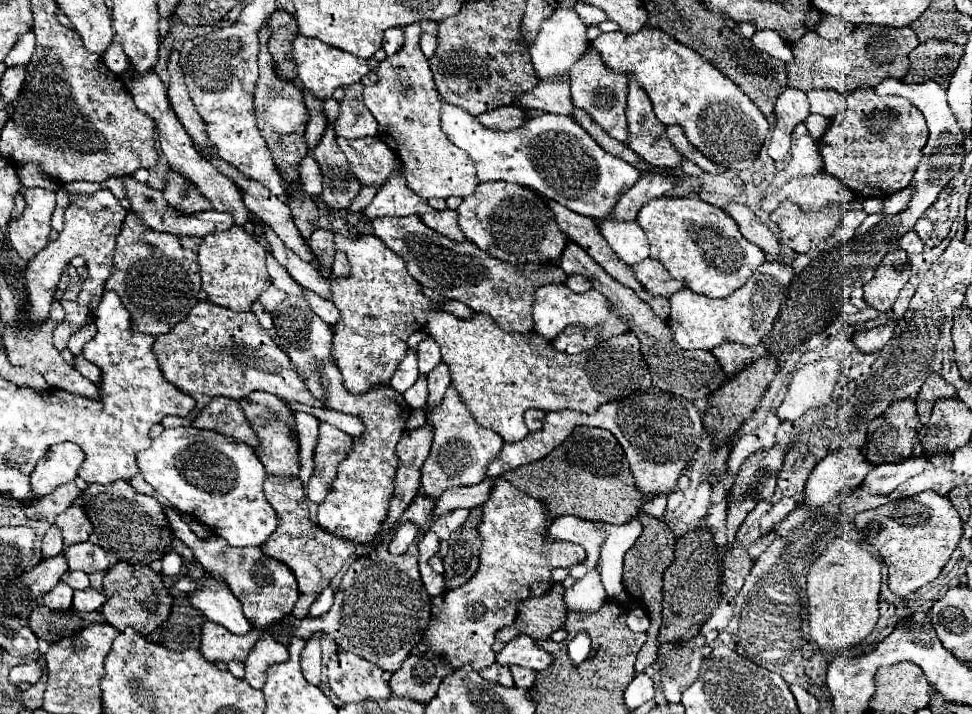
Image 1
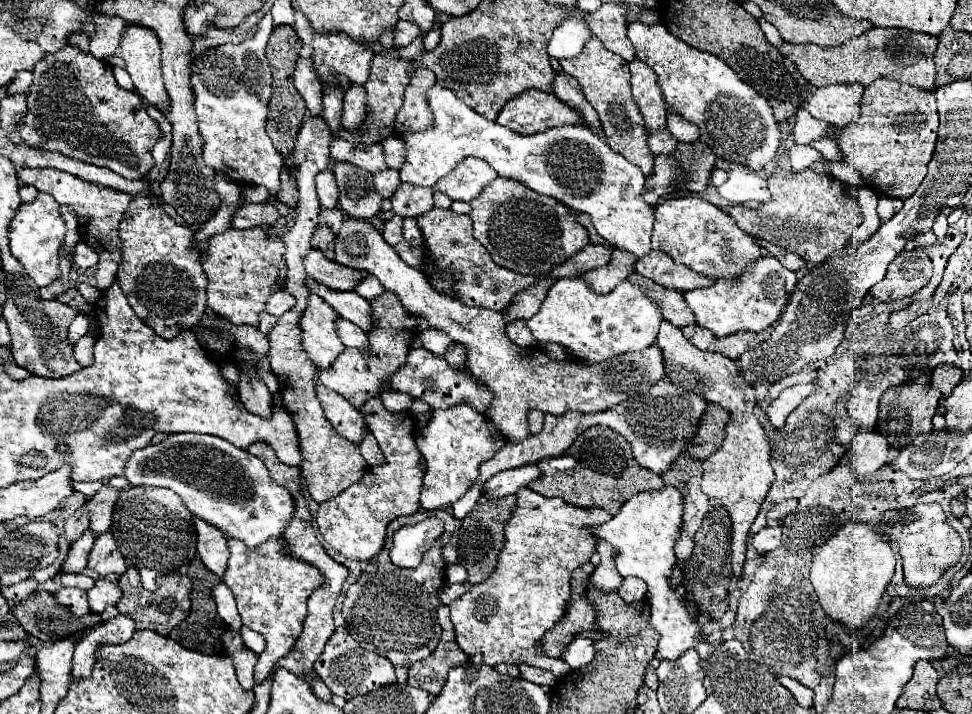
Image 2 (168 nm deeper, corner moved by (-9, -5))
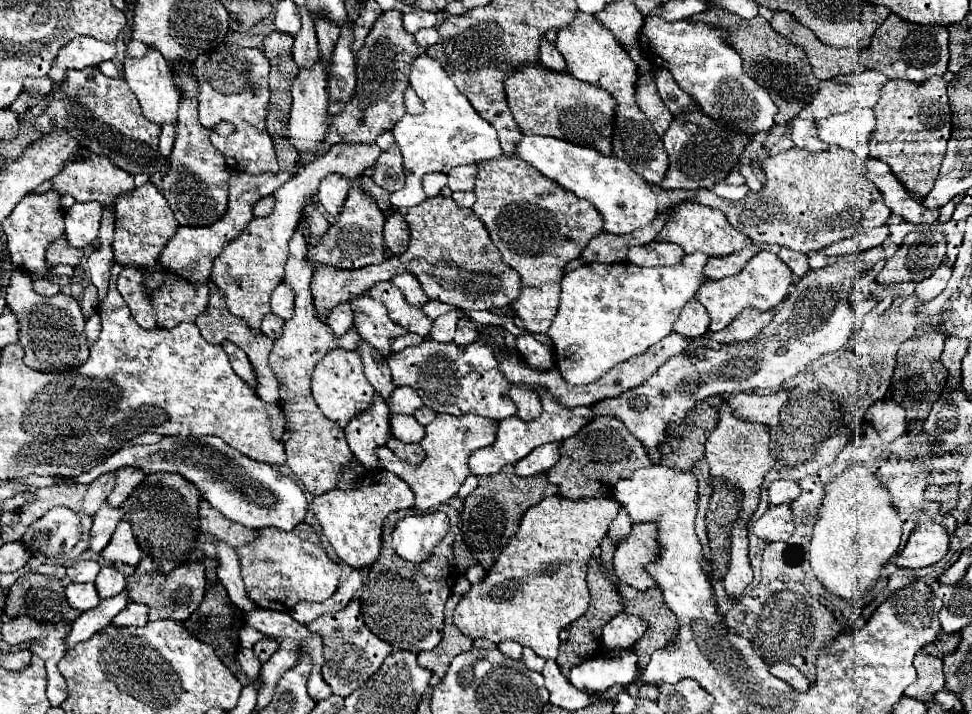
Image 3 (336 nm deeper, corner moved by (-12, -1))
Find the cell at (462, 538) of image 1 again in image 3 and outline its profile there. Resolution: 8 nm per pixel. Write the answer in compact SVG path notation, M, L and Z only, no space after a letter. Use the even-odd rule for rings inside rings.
M513 464L503 466L501 472L491 476L479 476L479 486L465 498L465 508L461 512L461 532L463 532L463 544L469 548L473 558L483 562L483 566L493 566L497 556L501 554L501 548L507 546L509 538L519 528L521 516L541 502L547 496L555 496L559 492L557 486L553 486L547 480L547 474L535 474L535 476L517 476Z

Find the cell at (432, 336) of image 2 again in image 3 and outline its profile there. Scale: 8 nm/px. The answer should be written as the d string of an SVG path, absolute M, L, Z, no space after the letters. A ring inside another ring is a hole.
M453 310L445 316L439 316L431 328L431 338L435 342L453 342L453 336L455 336L455 328L457 328L457 322L459 318L463 318L465 312L463 310Z

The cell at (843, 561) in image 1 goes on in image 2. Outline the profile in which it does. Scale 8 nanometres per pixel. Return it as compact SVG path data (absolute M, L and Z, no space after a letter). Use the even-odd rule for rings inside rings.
M848 522L828 538L812 558L810 582L828 618L848 628L866 626L894 576L894 552L886 540L862 522Z

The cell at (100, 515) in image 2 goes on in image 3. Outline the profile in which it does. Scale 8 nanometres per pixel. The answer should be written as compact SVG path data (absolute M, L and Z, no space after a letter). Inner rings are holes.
M135 466L119 468L119 470L117 470L117 486L115 486L113 492L109 494L107 502L109 502L111 506L119 508L119 506L127 500L127 496L133 492L133 488L135 488L137 484L141 484L143 478L145 478L145 472L139 470L139 468L135 468Z

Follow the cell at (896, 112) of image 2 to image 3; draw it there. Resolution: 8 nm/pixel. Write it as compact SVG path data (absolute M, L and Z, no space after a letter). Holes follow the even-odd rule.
M931 76L925 82L889 80L883 86L883 98L873 110L877 128L869 142L871 158L887 162L909 192L927 196L937 180L953 128L945 78Z

